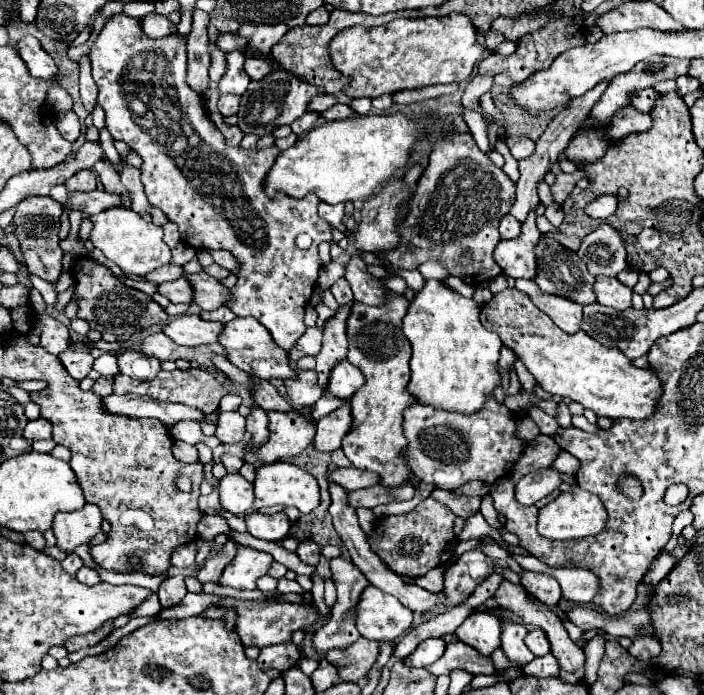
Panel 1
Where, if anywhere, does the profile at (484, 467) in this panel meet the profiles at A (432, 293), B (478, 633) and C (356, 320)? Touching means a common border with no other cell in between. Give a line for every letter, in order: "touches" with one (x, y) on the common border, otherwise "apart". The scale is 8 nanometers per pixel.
A: touches (455, 410)
B: apart
C: touches (407, 439)

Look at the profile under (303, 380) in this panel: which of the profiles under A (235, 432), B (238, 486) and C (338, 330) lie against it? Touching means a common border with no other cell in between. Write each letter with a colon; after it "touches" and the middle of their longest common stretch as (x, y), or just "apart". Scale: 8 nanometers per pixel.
A: apart
B: apart
C: touches (317, 380)

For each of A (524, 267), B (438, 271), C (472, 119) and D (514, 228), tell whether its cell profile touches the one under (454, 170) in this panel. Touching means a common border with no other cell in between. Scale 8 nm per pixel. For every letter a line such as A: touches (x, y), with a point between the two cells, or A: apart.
A: touches (494, 258)
B: touches (438, 263)
C: touches (476, 143)
D: touches (498, 226)

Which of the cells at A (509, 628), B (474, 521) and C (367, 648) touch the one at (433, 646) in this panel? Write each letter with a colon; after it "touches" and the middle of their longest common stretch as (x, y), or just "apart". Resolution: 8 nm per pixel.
A: apart
B: apart
C: apart

